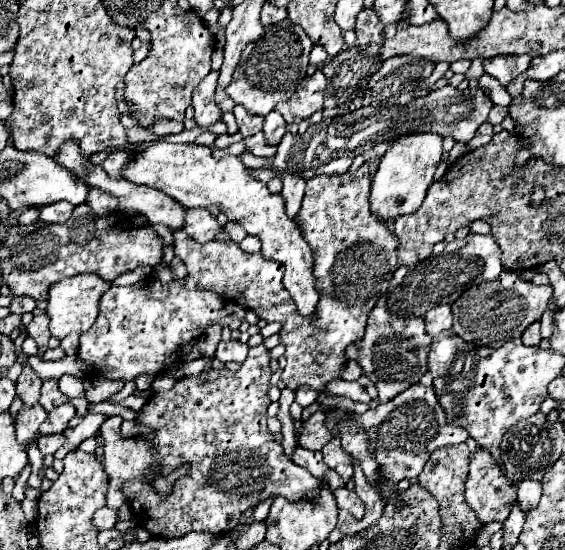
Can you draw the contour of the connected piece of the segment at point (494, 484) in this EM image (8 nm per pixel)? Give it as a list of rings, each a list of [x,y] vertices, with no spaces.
[[[478,448],[478,452],[470,454],[470,474],[466,480],[466,500],[482,524],[504,522],[508,518],[508,514],[512,512],[512,506],[516,504],[516,490],[518,490],[518,482],[512,482],[506,478],[504,470],[496,464],[496,460],[490,452],[486,452],[484,448]]]

